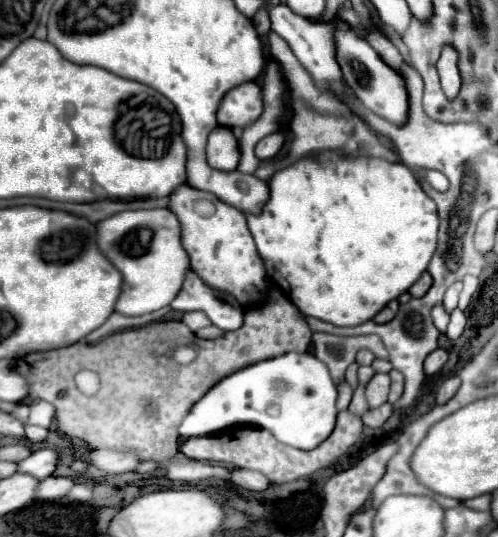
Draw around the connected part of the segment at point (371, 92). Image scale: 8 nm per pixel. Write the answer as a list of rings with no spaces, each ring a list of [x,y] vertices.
[[[331,20],[333,24],[333,34],[335,34],[335,50],[337,50],[337,62],[341,66],[345,82],[355,90],[357,98],[371,108],[375,114],[381,118],[393,122],[393,124],[403,124],[407,120],[407,90],[405,90],[405,80],[399,72],[389,68],[379,54],[363,40],[345,20]]]

